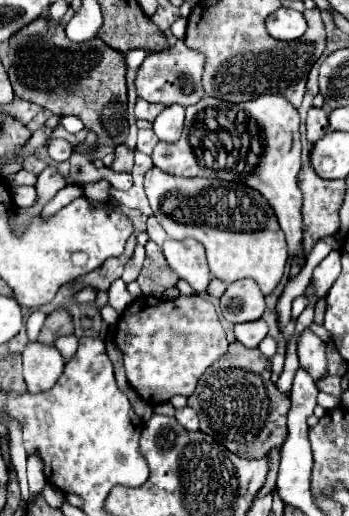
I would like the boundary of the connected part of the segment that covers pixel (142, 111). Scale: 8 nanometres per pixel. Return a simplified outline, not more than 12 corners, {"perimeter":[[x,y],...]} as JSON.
{"perimeter":[[139,98],[135,118],[153,122],[163,104],[151,104]]}

